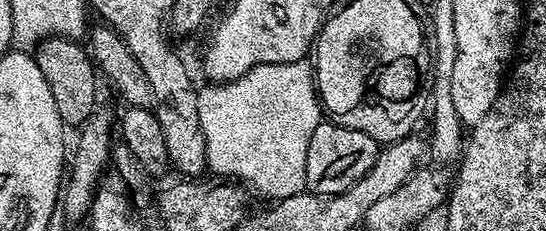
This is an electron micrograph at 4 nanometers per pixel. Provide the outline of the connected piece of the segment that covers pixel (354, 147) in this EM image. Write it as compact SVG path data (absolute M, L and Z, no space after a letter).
M332 119L321 120L320 125L314 127L314 135L310 135L310 147L306 147L304 184L307 192L325 197L354 187L354 183L374 167L377 152L378 143L370 135L337 125Z

